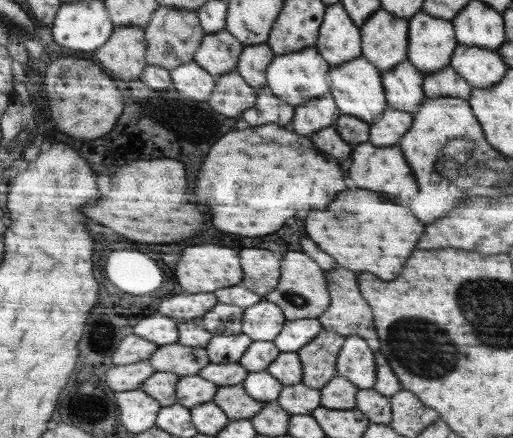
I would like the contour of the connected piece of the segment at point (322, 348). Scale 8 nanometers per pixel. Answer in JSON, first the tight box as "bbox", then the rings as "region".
{"bbox":[296,329,345,390],"region":[[[323,329],[318,337],[296,351],[302,360],[302,382],[307,387],[320,390],[337,375],[339,350],[345,341],[345,336]]]}

